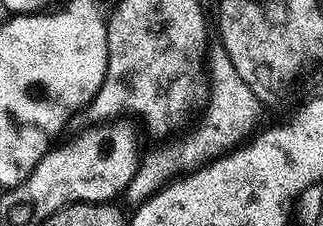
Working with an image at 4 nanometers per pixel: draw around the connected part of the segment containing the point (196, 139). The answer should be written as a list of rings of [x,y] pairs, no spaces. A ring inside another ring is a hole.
[[[221,46],[209,49],[208,84],[209,80],[210,97],[206,100],[206,109],[203,110],[198,125],[183,140],[162,144],[159,148],[152,149],[147,156],[145,153],[139,159],[136,174],[124,193],[124,200],[127,200],[130,206],[144,203],[145,200],[152,198],[159,190],[165,188],[170,181],[234,151],[259,127],[257,124],[260,105],[256,94],[252,94],[252,90],[248,90],[248,82],[244,82],[244,78],[236,74],[236,66],[232,66],[232,58],[228,58],[228,54]]]

